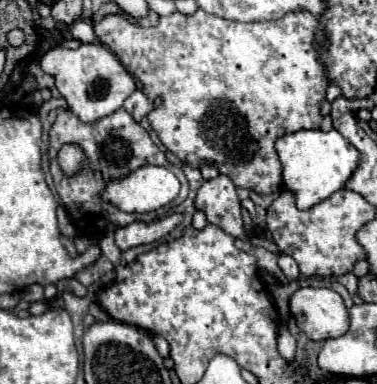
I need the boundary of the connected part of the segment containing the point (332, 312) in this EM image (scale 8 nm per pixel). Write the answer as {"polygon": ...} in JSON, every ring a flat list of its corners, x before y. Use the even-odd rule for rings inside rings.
{"polygon":[[298,288,290,298,290,312,310,340,336,338,348,330,348,310,330,288]]}

